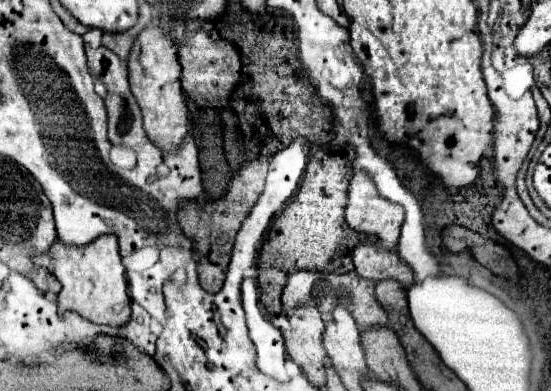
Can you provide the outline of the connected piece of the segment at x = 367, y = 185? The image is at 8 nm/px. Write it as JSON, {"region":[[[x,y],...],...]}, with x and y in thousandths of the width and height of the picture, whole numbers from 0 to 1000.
{"region":[[[648,440],[637,455],[633,471],[633,517],[626,532],[626,563],[630,573],[655,598],[677,598],[691,614],[691,624],[706,639],[713,639],[724,619],[724,593],[728,593],[728,573],[731,573],[735,542],[724,522],[706,522],[706,512],[684,501],[684,481],[677,471],[677,460],[670,460],[670,450],[662,450],[662,440]]]}

